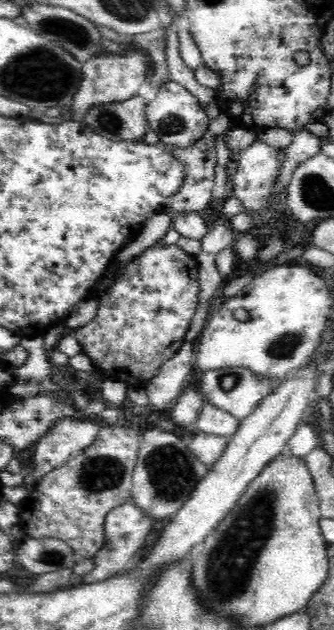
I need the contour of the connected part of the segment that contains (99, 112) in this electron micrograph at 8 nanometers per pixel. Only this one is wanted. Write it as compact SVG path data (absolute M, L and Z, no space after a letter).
M137 95L125 102L93 106L85 112L81 122L113 142L137 141L145 135L147 105L144 98Z

